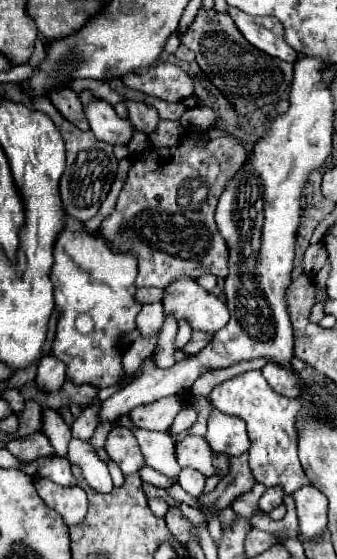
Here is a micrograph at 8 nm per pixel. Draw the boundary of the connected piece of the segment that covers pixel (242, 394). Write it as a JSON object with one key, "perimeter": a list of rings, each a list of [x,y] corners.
{"perimeter":[[[252,370],[240,376],[234,376],[220,386],[216,386],[210,394],[210,402],[214,408],[218,408],[224,414],[238,416],[246,422],[248,438],[250,438],[250,450],[248,460],[252,474],[256,482],[262,482],[266,488],[280,486],[284,494],[294,494],[294,490],[310,484],[306,478],[306,472],[300,466],[298,460],[298,430],[296,430],[296,418],[304,406],[304,402],[286,398],[276,394],[260,370]]]}

